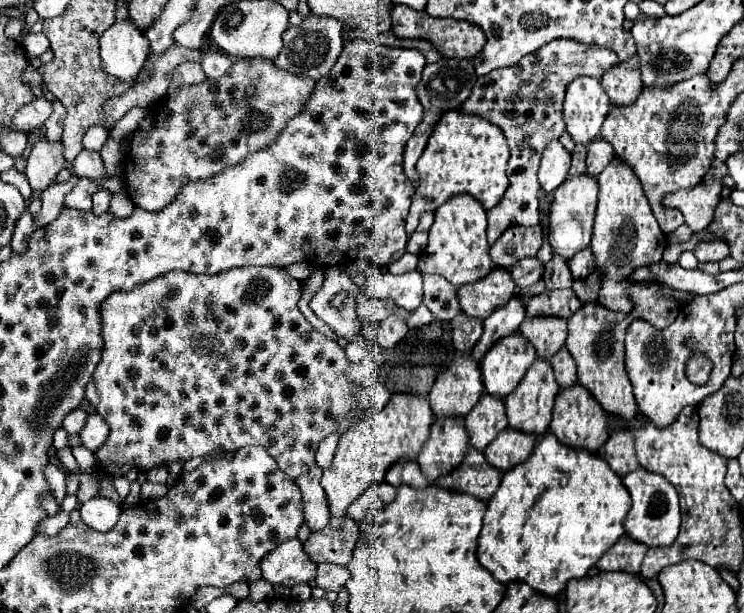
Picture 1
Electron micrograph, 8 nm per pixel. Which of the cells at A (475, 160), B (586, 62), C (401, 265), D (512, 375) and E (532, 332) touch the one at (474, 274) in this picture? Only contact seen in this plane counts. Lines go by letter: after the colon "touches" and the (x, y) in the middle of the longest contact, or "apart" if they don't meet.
A: touches (464, 195)
B: touches (486, 230)
C: touches (416, 262)
D: apart
E: apart

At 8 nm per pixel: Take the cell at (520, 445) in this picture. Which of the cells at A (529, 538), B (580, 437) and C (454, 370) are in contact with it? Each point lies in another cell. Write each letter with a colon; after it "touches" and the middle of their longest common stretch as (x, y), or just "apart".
A: touches (524, 460)
B: apart
C: apart

